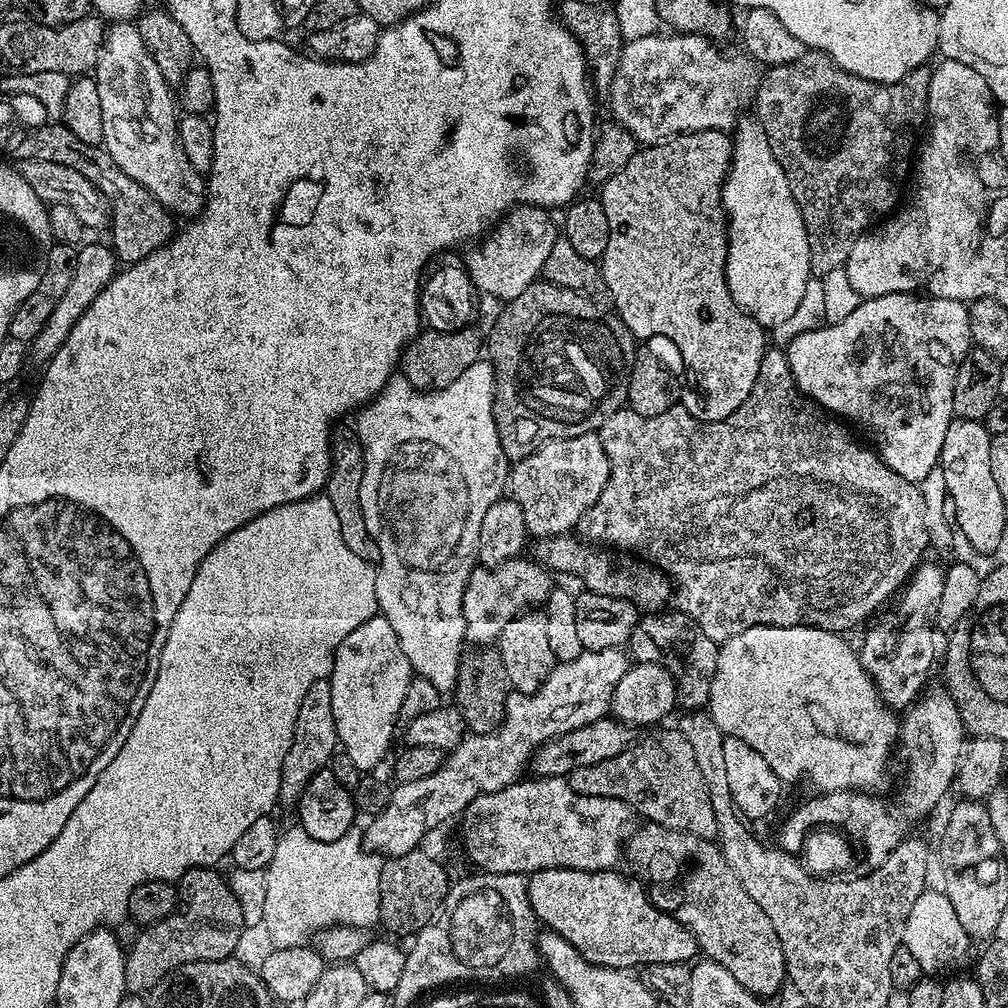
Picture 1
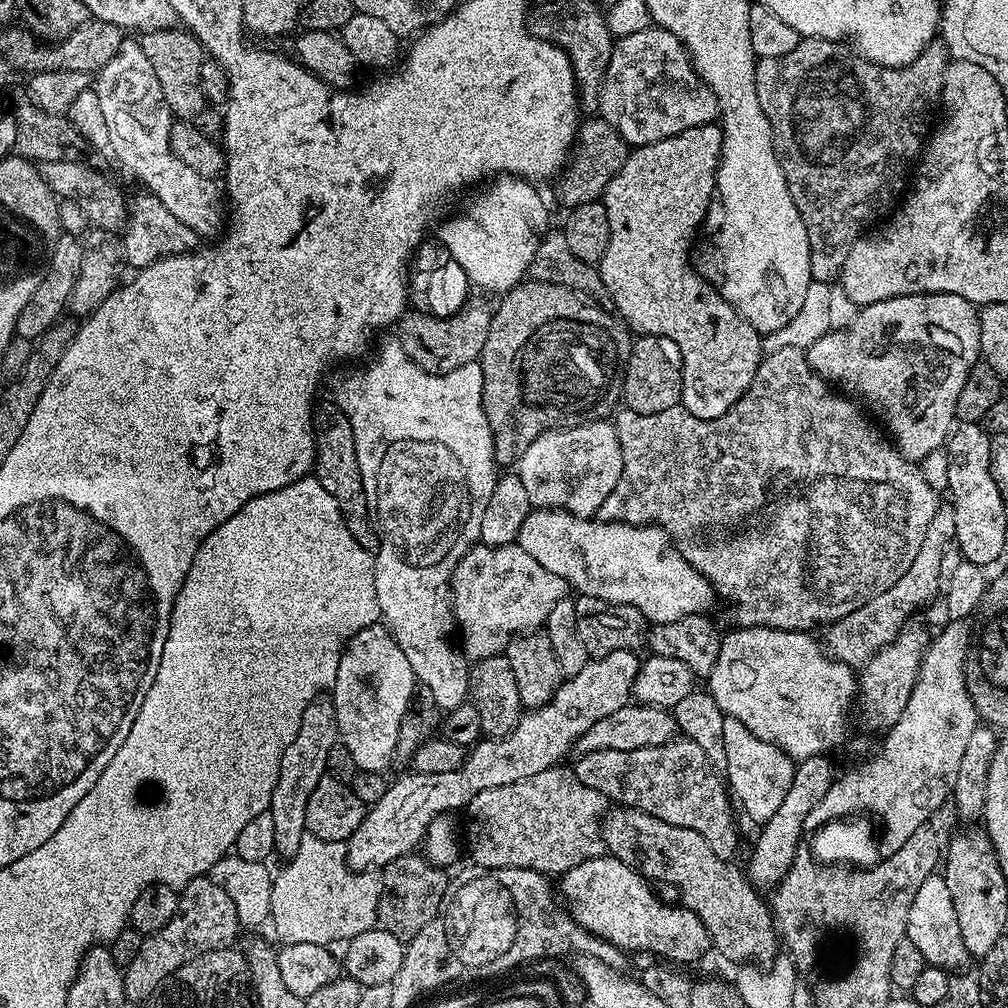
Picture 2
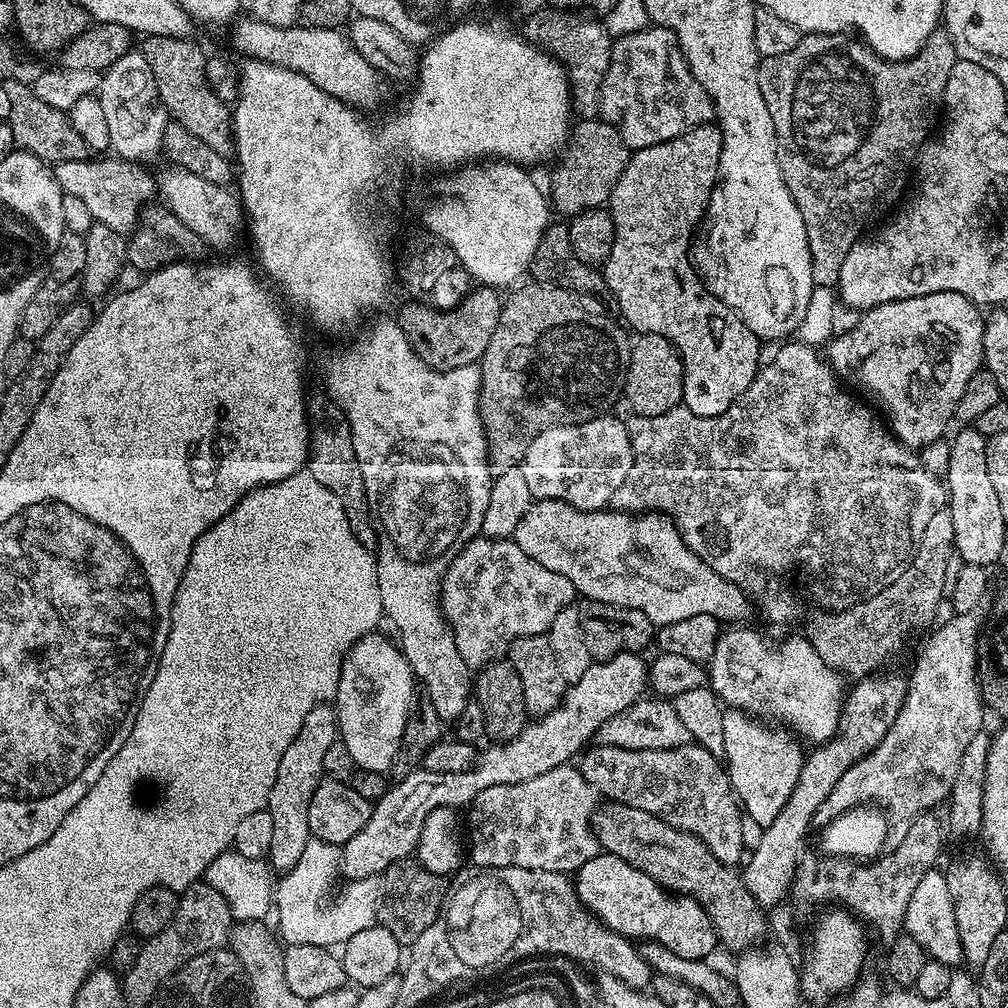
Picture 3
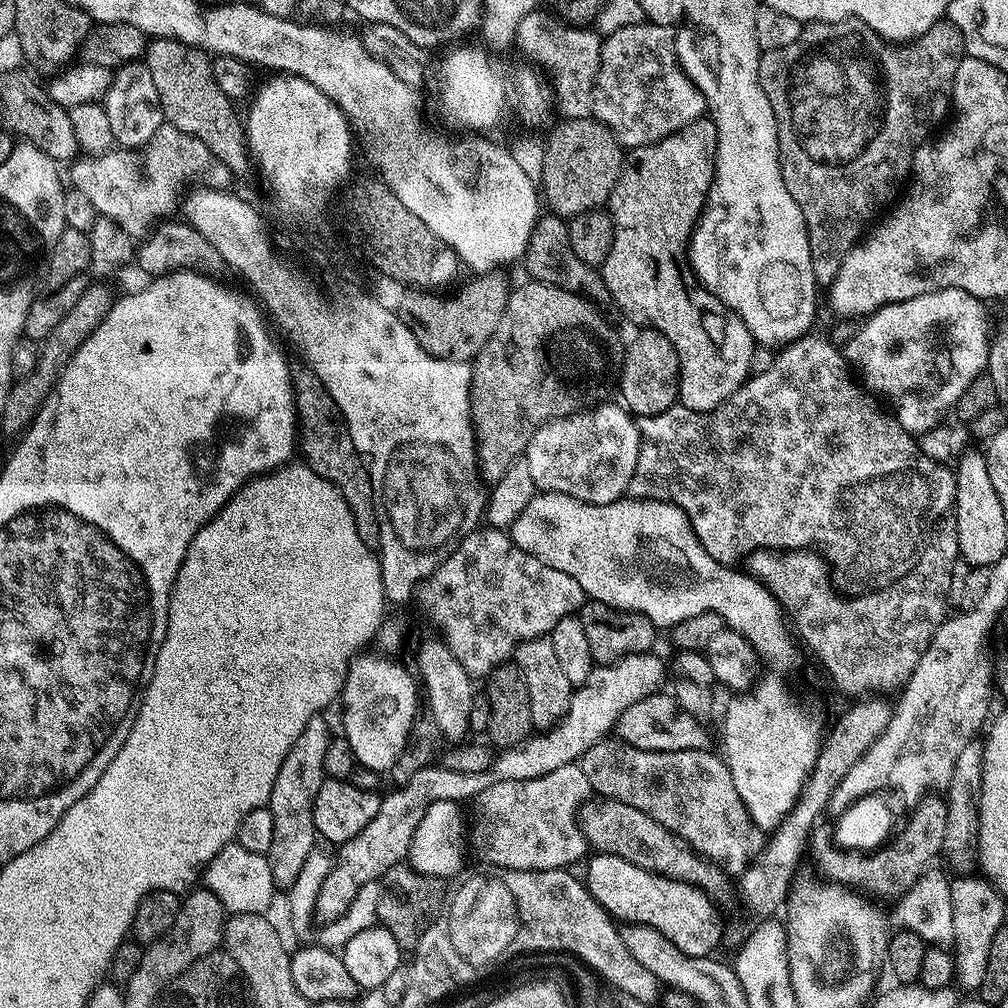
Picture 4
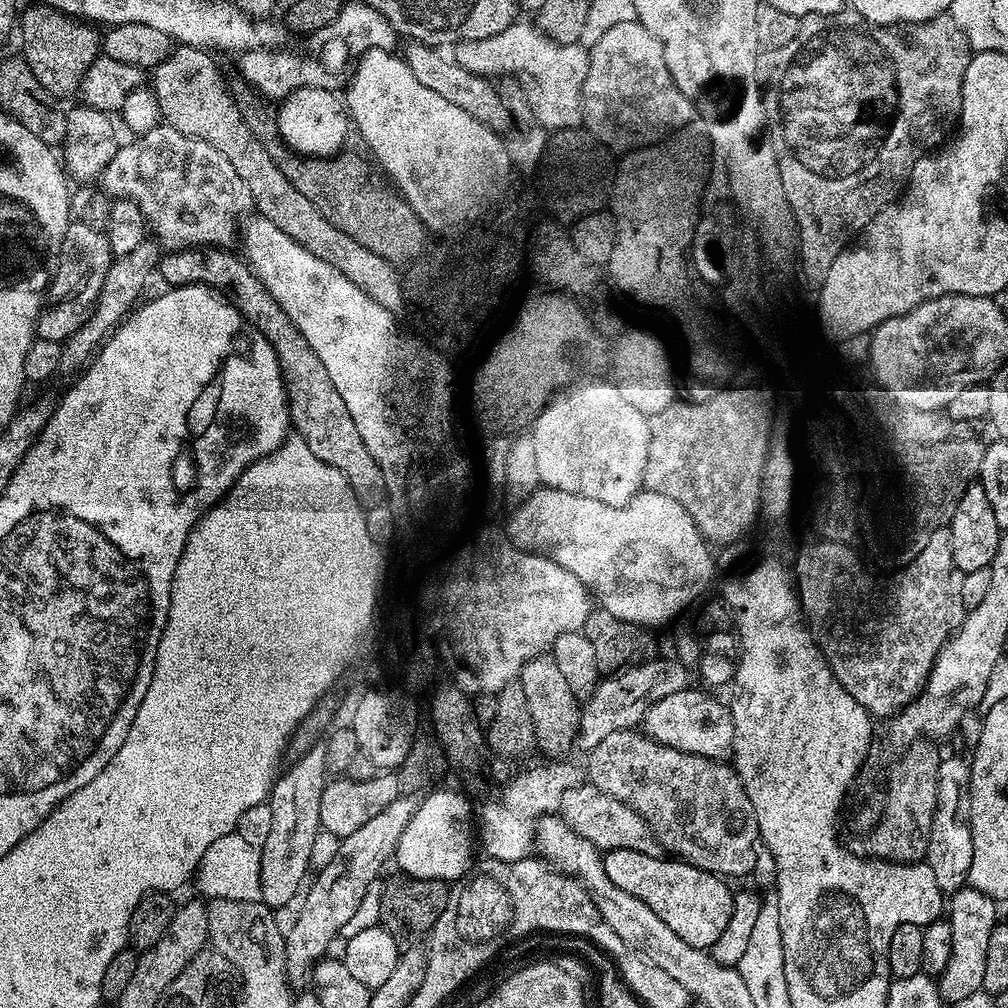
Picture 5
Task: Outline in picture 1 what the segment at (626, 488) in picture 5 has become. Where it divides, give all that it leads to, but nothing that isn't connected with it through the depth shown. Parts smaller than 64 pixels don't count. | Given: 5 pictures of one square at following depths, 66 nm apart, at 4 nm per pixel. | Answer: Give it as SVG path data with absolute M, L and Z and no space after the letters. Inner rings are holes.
M587 432L574 438L541 443L525 460L515 461L510 468L510 496L518 502L518 506L522 506L529 537L563 536L571 533L579 525L582 514L598 502L609 478L610 462L600 437L596 432Z

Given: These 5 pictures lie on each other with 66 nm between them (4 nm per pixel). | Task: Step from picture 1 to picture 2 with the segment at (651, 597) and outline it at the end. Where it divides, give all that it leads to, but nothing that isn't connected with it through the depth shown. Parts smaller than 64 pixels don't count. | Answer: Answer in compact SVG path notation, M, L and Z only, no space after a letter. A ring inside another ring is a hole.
M538 508L529 512L526 522L522 522L518 543L526 554L530 554L530 558L535 558L545 570L558 574L558 578L562 578L579 595L593 596L611 604L629 604L652 624L678 622L678 618L703 613L718 595L713 584L697 568L690 566L690 562L686 562L668 533L654 524L622 524L618 520L581 518L560 508Z

